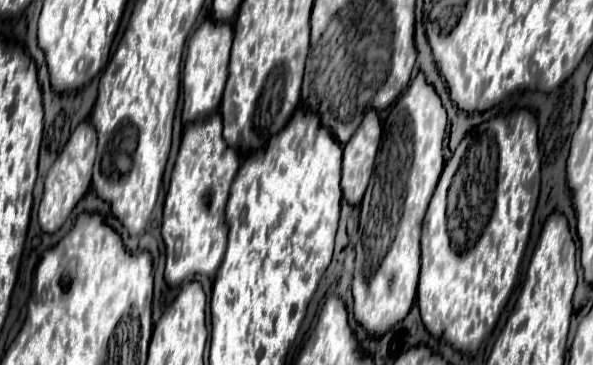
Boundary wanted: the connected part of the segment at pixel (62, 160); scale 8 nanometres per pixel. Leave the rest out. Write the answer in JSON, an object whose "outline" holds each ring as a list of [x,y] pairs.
{"outline":[[[84,120],[74,128],[74,132],[70,134],[60,156],[54,160],[54,164],[50,166],[50,170],[46,174],[44,196],[42,196],[40,210],[38,210],[38,222],[44,232],[48,232],[48,234],[56,232],[62,226],[62,222],[66,220],[66,216],[72,212],[76,202],[90,190],[94,158],[96,158],[96,128],[88,120]]]}

